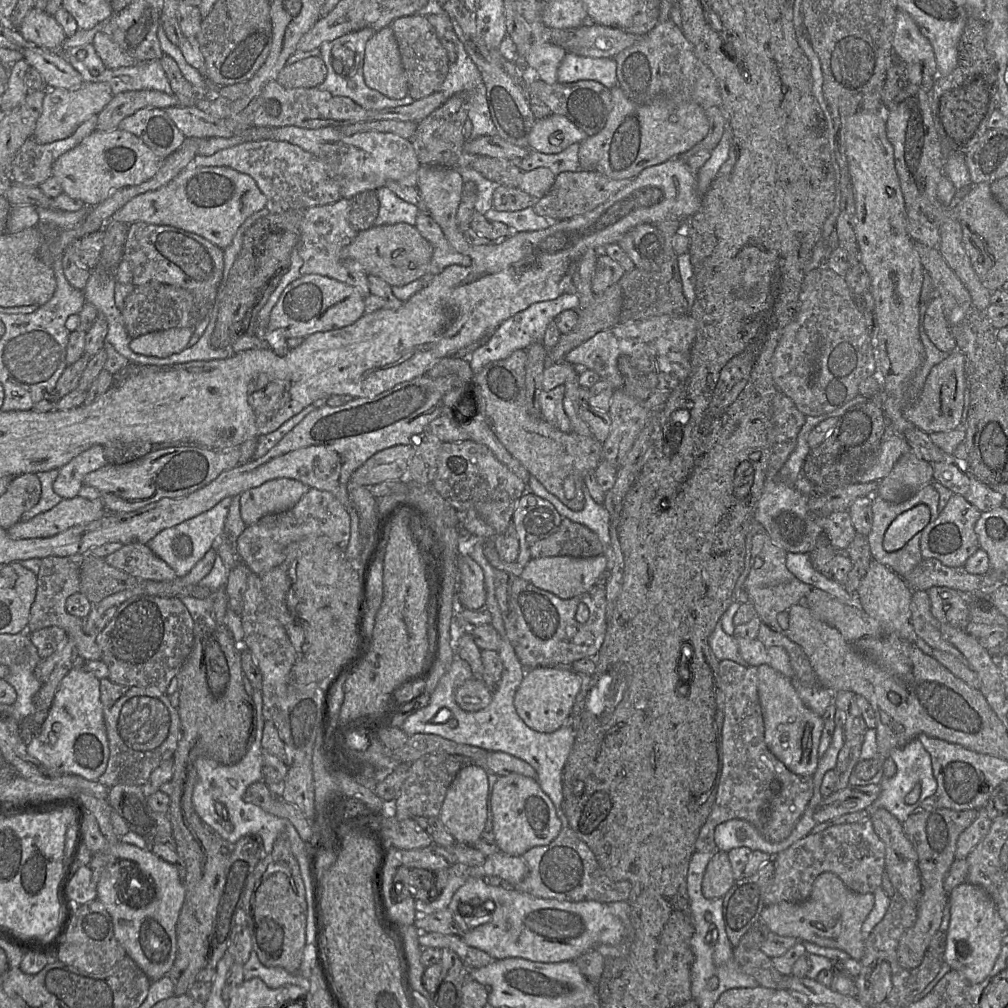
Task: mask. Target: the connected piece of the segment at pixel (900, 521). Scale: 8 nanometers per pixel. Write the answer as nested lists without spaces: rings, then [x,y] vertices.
[[[918,504],[900,514],[889,526],[884,536],[884,549],[894,552],[904,547],[918,532],[930,522],[930,510]]]

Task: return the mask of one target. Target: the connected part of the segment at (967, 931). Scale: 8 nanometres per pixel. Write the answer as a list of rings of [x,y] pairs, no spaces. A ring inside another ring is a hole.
[[[964,882],[948,894],[950,903],[950,924],[947,930],[944,962],[964,975],[972,984],[981,983],[989,974],[1003,946],[1006,924],[1000,917],[997,907],[980,886]]]

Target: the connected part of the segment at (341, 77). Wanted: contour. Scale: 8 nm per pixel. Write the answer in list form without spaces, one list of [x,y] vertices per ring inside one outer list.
[[[371,27],[352,32],[330,42],[324,42],[320,47],[320,56],[327,68],[327,76],[323,83],[317,86],[318,89],[328,91],[334,96],[344,96],[352,99],[366,110],[383,110],[405,106],[414,102],[409,95],[402,99],[392,99],[380,92],[369,88],[363,77],[363,63],[365,47],[367,42],[377,31]]]

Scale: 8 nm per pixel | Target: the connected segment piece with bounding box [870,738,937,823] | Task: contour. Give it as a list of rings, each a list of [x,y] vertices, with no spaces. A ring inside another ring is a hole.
[[[913,739],[901,748],[892,750],[889,753],[889,758],[896,765],[896,773],[889,778],[882,778],[879,785],[881,788],[878,798],[871,805],[870,810],[883,808],[895,816],[903,823],[910,814],[920,808],[922,802],[933,795],[937,789],[937,781],[933,775],[931,756],[926,751],[922,743],[918,739]],[[919,783],[921,785],[921,793],[917,802],[907,804],[905,797]]]

